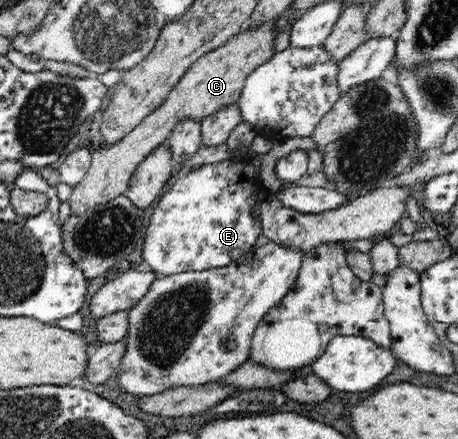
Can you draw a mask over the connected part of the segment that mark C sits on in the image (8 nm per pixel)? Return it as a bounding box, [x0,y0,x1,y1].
[70,21,275,214]

